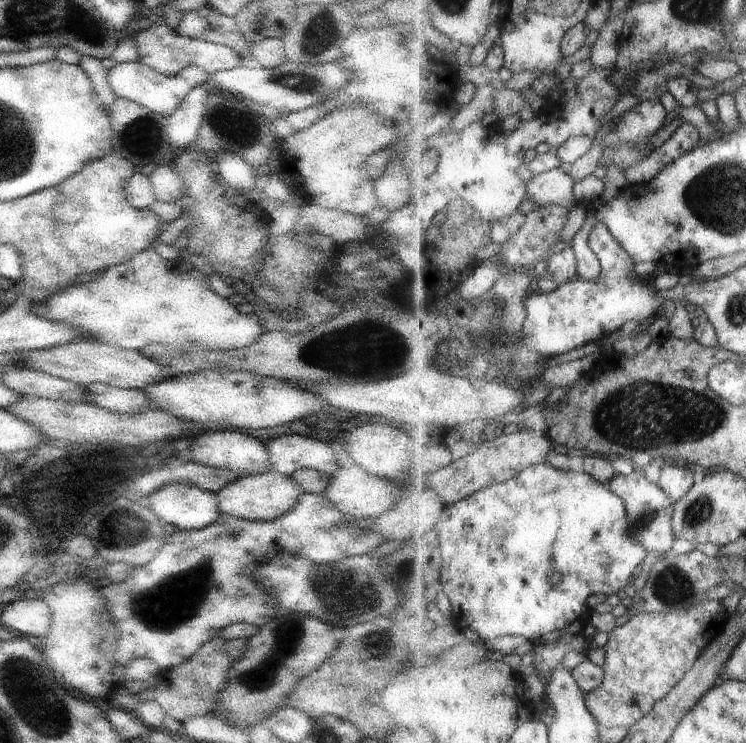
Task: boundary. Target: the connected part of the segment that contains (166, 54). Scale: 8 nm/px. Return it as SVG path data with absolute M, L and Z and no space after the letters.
M164 21L149 24L135 36L138 62L157 70L160 74L174 76L180 74L183 68L190 65L198 65L209 75L223 71L232 70L246 63L235 50L226 45L217 45L210 41L191 39L178 34L178 31L167 26Z

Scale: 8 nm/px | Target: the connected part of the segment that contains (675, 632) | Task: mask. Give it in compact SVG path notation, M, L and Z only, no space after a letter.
M710 599L694 611L642 613L612 632L606 648L604 682L587 695L587 705L600 726L633 727L647 717L695 668L703 652L723 632L730 614L724 601Z

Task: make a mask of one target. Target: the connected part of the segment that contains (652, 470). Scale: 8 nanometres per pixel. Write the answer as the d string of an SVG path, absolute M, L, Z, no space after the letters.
M652 462L652 466L643 468L644 475L648 480L659 485L677 503L701 478L690 466L680 464L666 464L663 468Z

